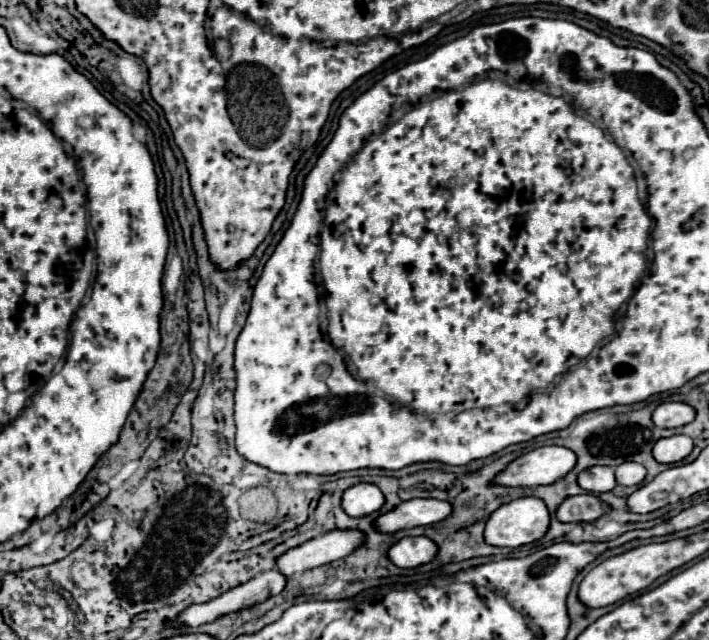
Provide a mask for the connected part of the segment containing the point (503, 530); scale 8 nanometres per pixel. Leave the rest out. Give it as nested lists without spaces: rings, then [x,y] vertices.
[[[517,498],[491,514],[485,526],[485,542],[509,548],[531,544],[545,536],[549,522],[551,516],[541,498]]]

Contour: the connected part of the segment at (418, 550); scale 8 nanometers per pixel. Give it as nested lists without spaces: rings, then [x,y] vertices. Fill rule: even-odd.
[[[405,536],[389,550],[391,562],[399,568],[415,568],[427,564],[435,558],[435,554],[437,554],[437,544],[427,536],[415,536],[415,538]]]

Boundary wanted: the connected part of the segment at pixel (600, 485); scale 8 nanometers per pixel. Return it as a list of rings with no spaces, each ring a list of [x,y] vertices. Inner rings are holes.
[[[593,466],[579,474],[579,486],[587,492],[603,494],[603,492],[611,492],[617,486],[617,482],[609,466]]]

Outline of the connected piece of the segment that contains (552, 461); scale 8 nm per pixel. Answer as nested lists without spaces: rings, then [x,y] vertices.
[[[541,446],[511,462],[497,478],[503,486],[553,484],[567,476],[577,464],[577,454],[563,446]]]

